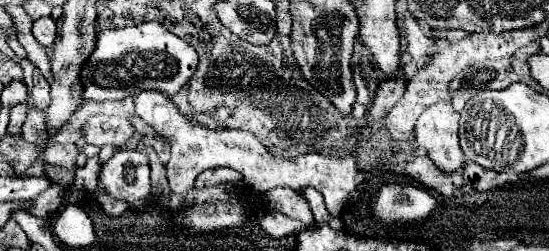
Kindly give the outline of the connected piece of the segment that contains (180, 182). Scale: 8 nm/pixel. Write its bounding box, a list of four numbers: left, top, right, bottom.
[135,90,357,218]

